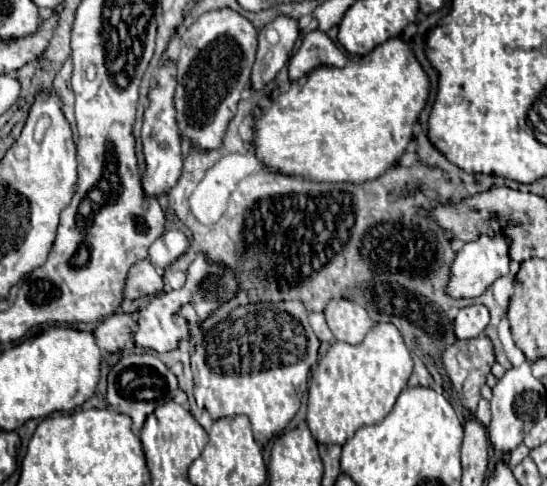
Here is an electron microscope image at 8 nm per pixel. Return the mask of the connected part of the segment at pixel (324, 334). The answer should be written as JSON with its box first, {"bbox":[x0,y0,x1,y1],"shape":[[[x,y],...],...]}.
{"bbox":[310,313,334,341],"shape":[[[310,313],[310,325],[312,325],[312,329],[314,329],[314,333],[320,341],[332,341],[334,339],[334,335],[328,329],[326,319],[324,319],[322,313]]]}

